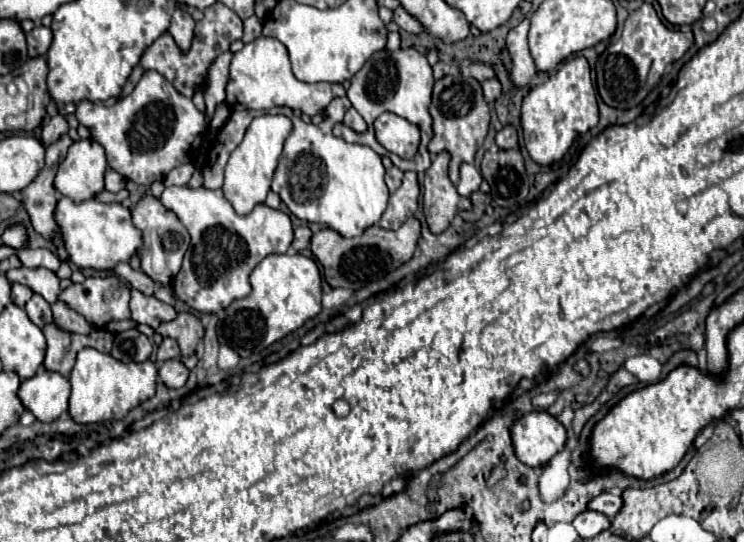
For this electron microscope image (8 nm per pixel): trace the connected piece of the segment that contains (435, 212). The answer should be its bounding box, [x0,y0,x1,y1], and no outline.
[423,151,471,233]

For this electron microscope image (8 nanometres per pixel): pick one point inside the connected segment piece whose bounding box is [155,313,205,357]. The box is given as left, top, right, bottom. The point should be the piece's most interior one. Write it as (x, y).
(187, 330)

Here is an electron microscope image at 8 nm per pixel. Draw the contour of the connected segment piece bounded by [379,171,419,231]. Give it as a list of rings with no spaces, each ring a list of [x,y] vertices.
[[[407,171],[403,177],[401,187],[391,193],[389,205],[381,217],[381,227],[383,229],[399,229],[417,209],[417,199],[419,199],[419,185],[417,185],[417,173]]]

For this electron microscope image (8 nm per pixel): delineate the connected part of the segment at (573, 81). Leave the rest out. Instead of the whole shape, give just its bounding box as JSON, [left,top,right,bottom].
[521,57,598,165]

